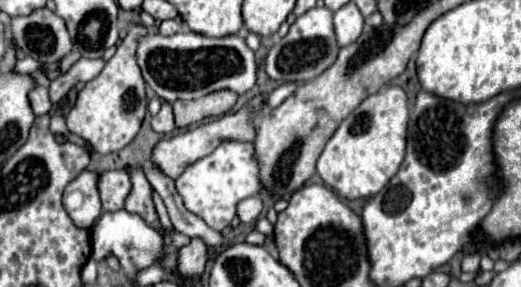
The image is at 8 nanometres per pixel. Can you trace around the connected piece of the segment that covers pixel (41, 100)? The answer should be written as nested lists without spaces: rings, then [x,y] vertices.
[[[36,85],[32,91],[30,91],[30,107],[36,115],[46,115],[52,107],[50,103],[50,97],[48,97],[48,89],[46,87],[40,87]]]

